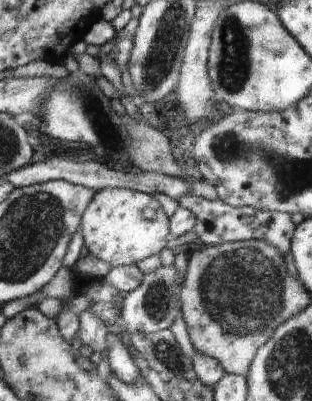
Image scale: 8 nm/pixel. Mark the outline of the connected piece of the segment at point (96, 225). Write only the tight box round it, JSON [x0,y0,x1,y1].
[80,189,171,267]

